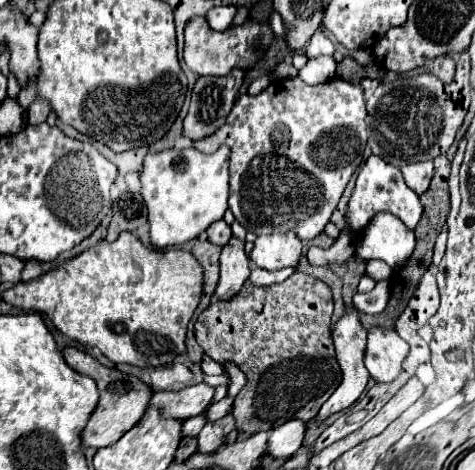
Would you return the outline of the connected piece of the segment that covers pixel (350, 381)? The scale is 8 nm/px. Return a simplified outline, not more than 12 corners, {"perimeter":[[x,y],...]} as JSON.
{"perimeter":[[354,308],[332,331],[340,386],[318,420],[348,410],[366,390],[366,330]]}

